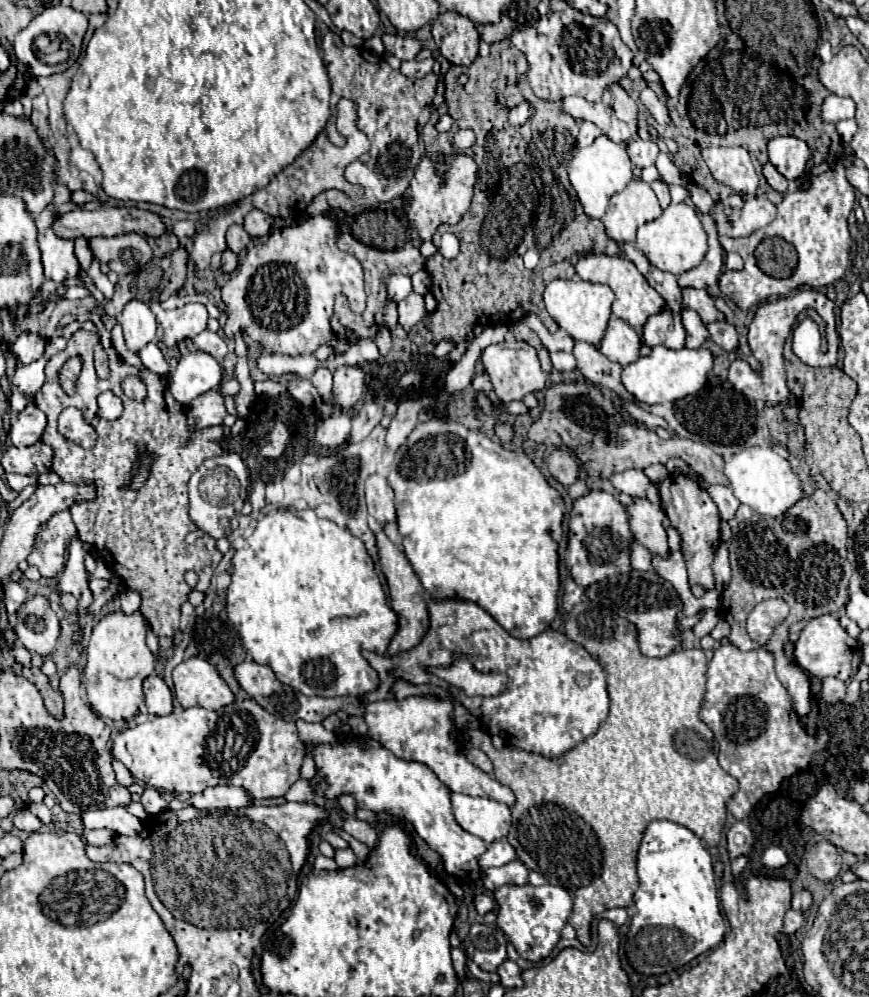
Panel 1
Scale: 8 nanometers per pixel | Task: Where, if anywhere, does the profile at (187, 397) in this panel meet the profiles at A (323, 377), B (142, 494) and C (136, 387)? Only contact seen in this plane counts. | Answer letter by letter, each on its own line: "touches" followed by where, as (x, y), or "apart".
A: apart
B: touches (173, 395)
C: apart

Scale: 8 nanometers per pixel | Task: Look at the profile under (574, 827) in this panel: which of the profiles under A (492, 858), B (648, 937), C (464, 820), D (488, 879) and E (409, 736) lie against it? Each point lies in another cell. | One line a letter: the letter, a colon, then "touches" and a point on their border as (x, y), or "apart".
A: touches (513, 848)
B: touches (641, 841)
C: touches (510, 822)
D: touches (523, 864)
E: touches (505, 786)

